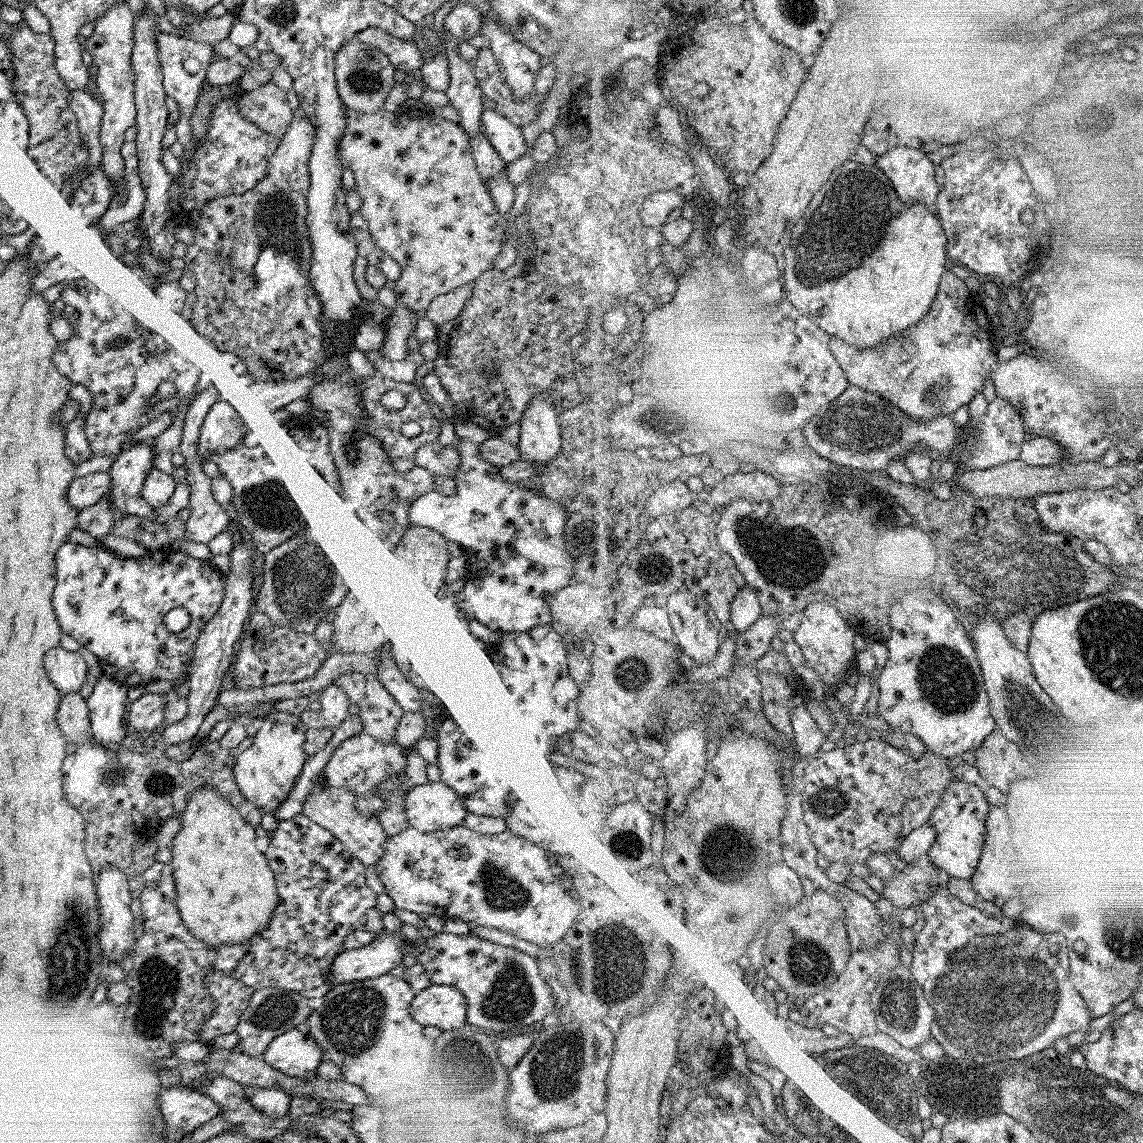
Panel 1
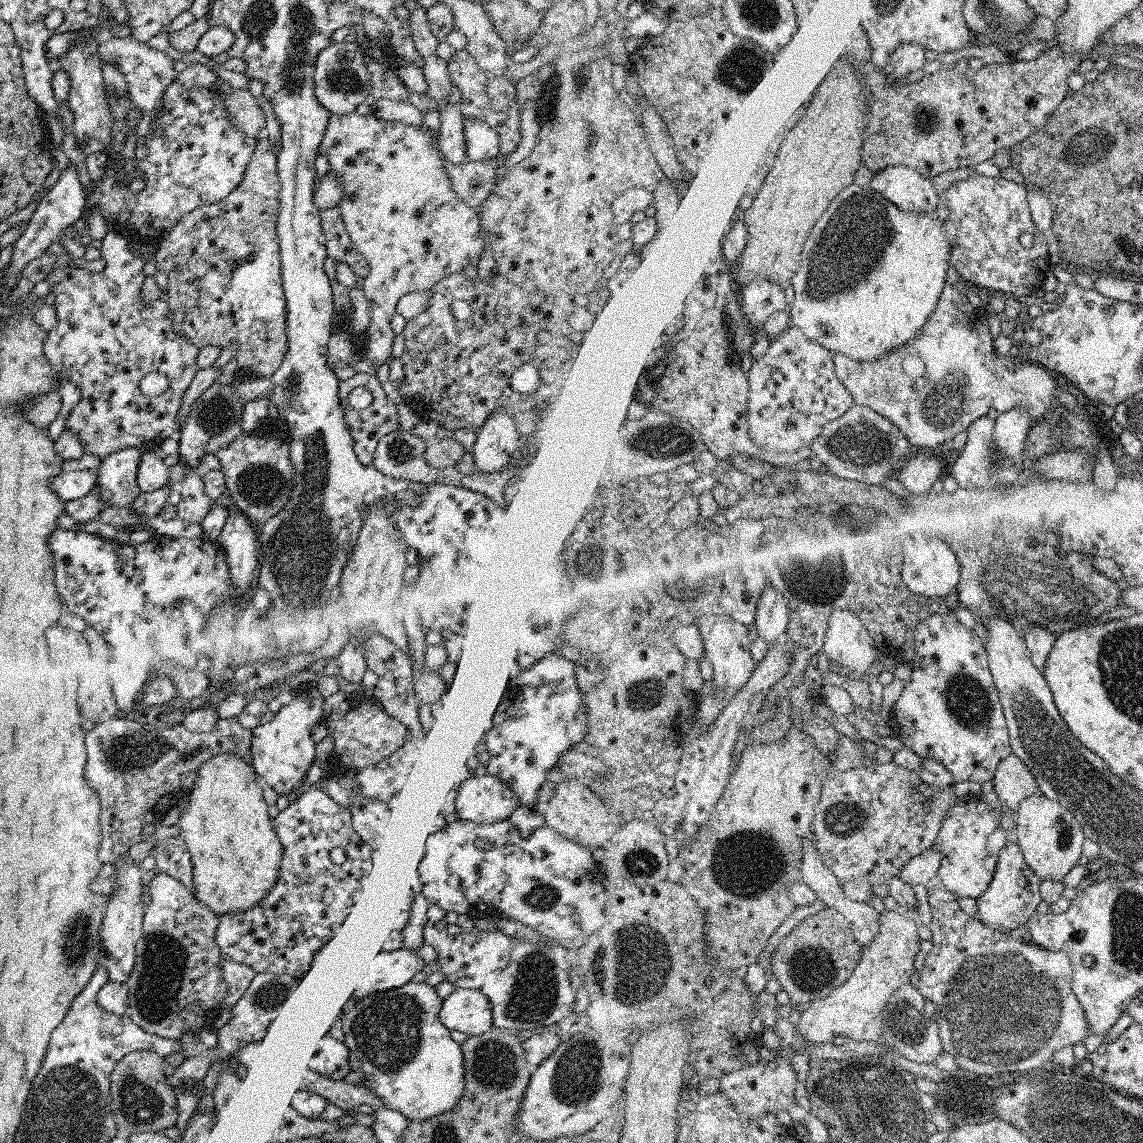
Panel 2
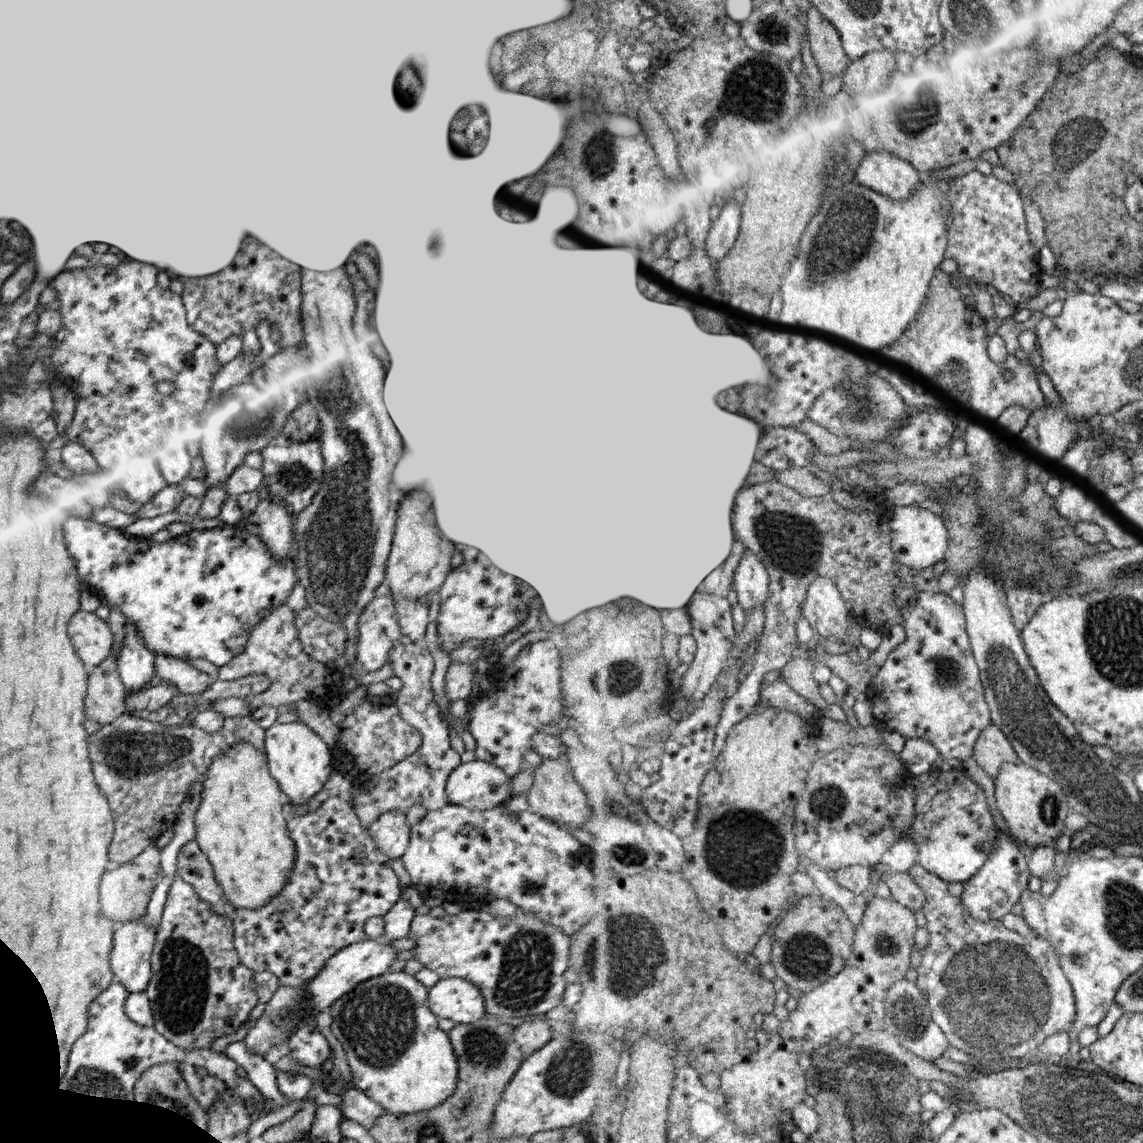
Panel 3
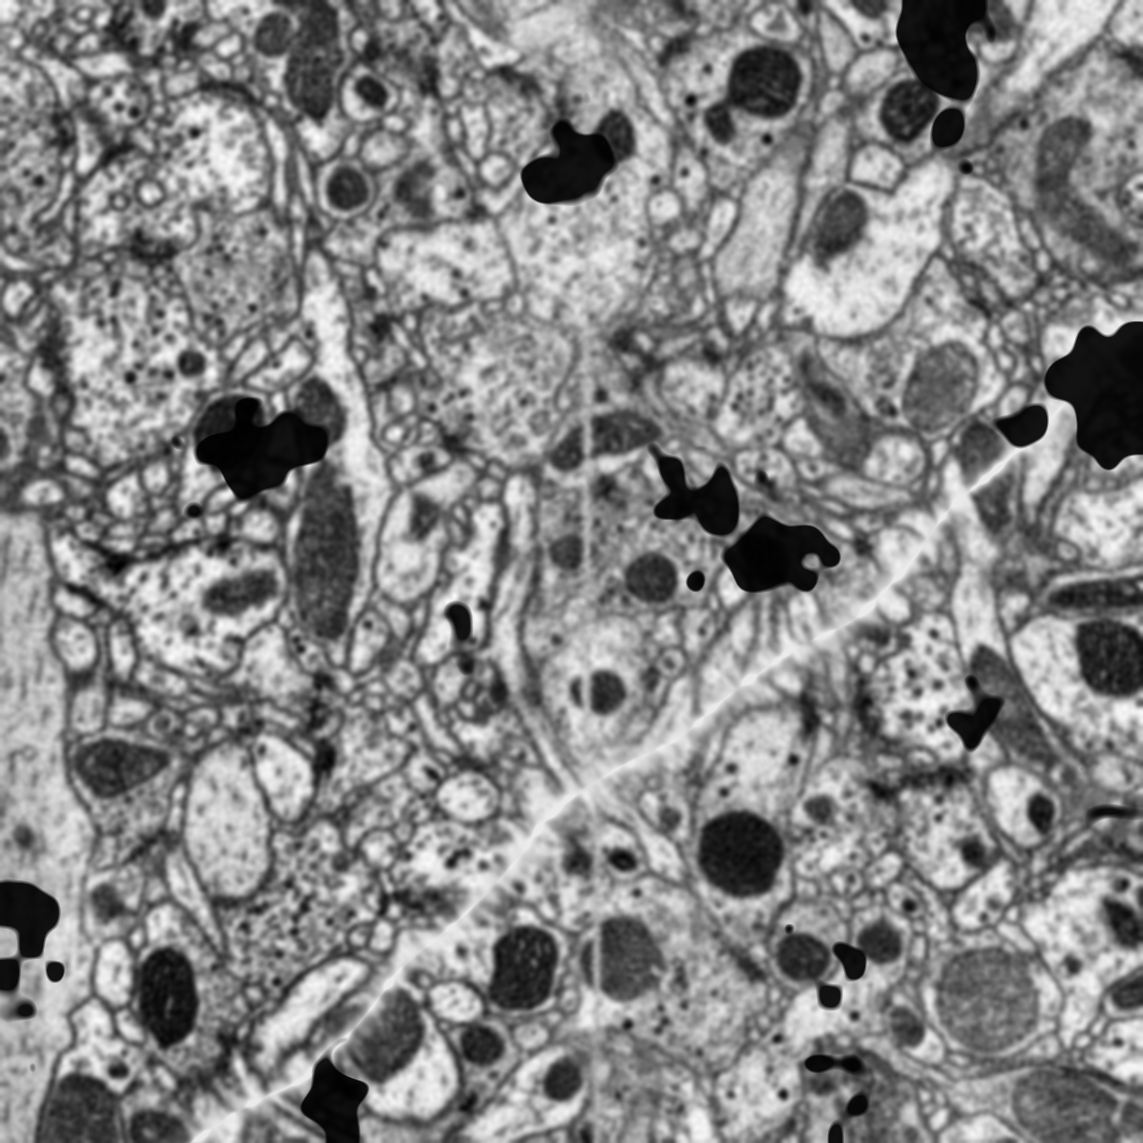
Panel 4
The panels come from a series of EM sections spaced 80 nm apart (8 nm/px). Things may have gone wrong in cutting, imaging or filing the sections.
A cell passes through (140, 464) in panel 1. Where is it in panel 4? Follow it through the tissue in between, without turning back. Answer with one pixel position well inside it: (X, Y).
(125, 499)

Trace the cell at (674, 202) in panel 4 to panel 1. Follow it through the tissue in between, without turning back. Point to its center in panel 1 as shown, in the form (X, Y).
(657, 210)

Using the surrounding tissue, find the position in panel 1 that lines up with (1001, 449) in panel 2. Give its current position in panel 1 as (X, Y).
(1000, 433)

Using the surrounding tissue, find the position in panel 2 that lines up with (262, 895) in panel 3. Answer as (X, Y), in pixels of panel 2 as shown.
(244, 891)

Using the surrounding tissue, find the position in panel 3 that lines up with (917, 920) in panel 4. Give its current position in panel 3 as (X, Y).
(924, 914)

